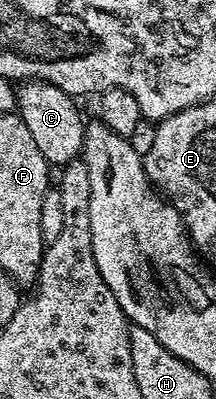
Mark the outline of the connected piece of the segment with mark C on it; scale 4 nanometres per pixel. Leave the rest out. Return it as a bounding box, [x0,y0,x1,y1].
[16,80,85,166]

